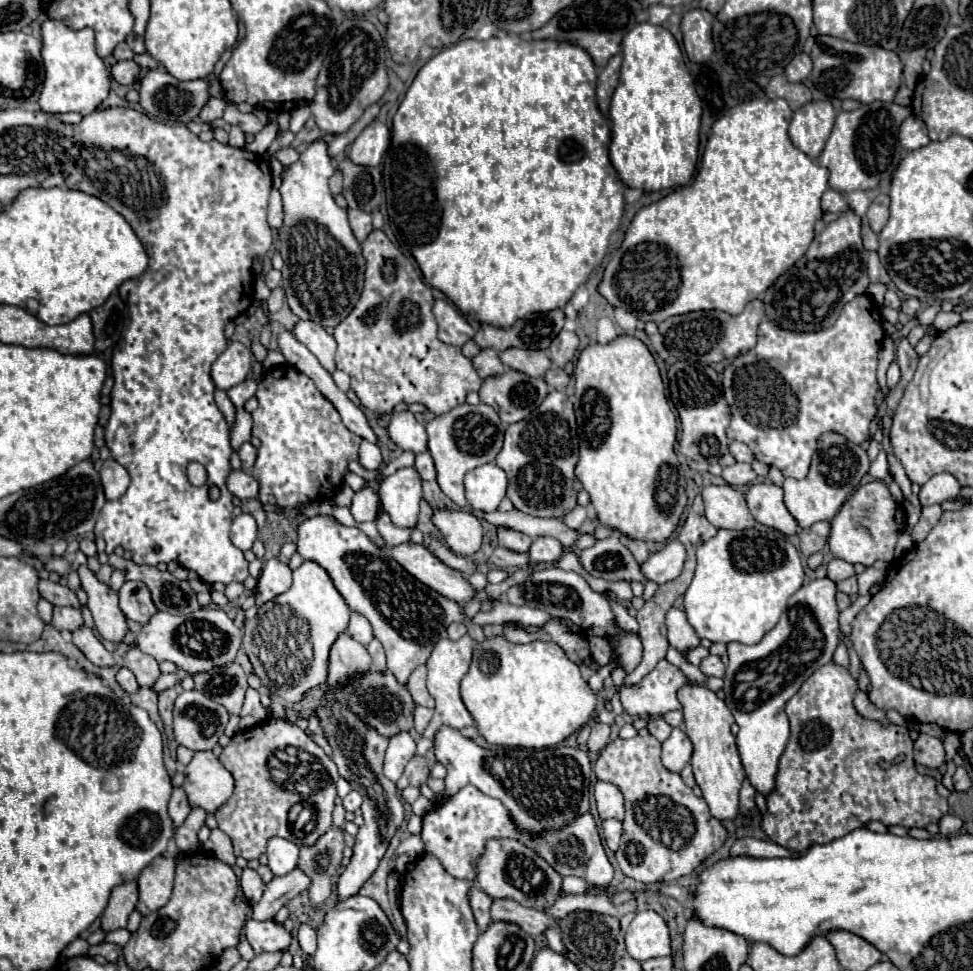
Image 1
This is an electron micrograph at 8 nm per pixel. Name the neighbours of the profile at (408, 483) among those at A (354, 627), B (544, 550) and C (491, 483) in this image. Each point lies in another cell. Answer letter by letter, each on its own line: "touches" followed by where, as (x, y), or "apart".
A: apart
B: apart
C: apart

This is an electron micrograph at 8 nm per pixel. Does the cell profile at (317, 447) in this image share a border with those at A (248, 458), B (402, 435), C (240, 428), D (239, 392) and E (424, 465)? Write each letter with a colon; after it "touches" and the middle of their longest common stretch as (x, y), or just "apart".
A: touches (254, 461)
B: apart
C: touches (251, 423)
D: touches (257, 387)
E: apart

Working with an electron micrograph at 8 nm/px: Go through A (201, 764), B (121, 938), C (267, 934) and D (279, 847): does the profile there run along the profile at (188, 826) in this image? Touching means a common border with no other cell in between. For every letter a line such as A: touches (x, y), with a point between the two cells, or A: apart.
A: touches (201, 807)
B: apart
C: apart
D: apart

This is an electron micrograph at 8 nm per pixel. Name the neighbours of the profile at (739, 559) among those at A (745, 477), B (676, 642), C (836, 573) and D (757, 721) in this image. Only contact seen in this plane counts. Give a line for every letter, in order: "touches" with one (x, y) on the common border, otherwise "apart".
A: apart
B: touches (689, 622)
C: apart
D: touches (771, 628)

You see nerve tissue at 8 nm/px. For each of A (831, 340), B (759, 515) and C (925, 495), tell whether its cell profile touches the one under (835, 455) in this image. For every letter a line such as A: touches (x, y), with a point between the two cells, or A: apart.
A: touches (816, 449)
B: touches (787, 508)
C: apart

